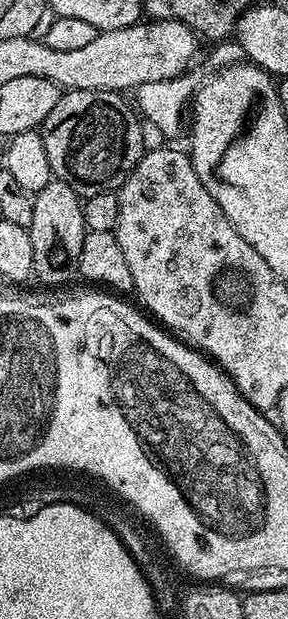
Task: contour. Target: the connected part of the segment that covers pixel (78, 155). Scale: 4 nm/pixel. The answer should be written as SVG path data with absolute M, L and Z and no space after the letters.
M110 89L61 92L54 111L46 115L40 129L53 178L74 187L81 199L119 191L145 155L141 118L120 97L119 92Z

